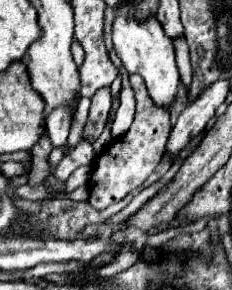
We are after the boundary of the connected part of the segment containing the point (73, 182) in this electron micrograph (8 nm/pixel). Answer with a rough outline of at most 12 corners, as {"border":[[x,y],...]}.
{"border":[[93,162],[79,168],[67,180],[67,192],[89,184]]}

